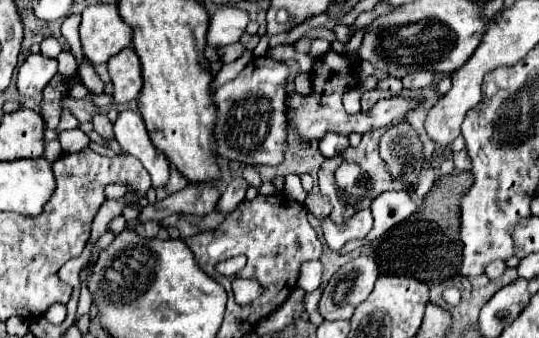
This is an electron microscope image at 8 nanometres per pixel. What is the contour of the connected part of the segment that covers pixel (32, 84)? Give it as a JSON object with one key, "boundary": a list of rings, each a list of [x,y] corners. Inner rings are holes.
{"boundary":[[[29,55],[17,71],[17,91],[21,97],[41,95],[57,73],[57,61],[43,55]]]}

